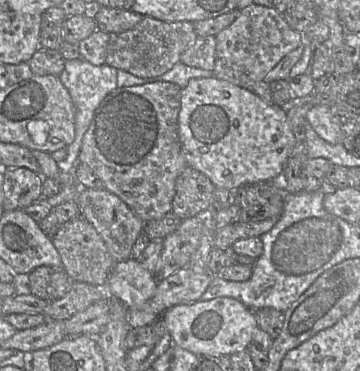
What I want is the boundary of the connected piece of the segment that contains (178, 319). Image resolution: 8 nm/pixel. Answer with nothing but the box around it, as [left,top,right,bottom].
[160,297,258,355]

